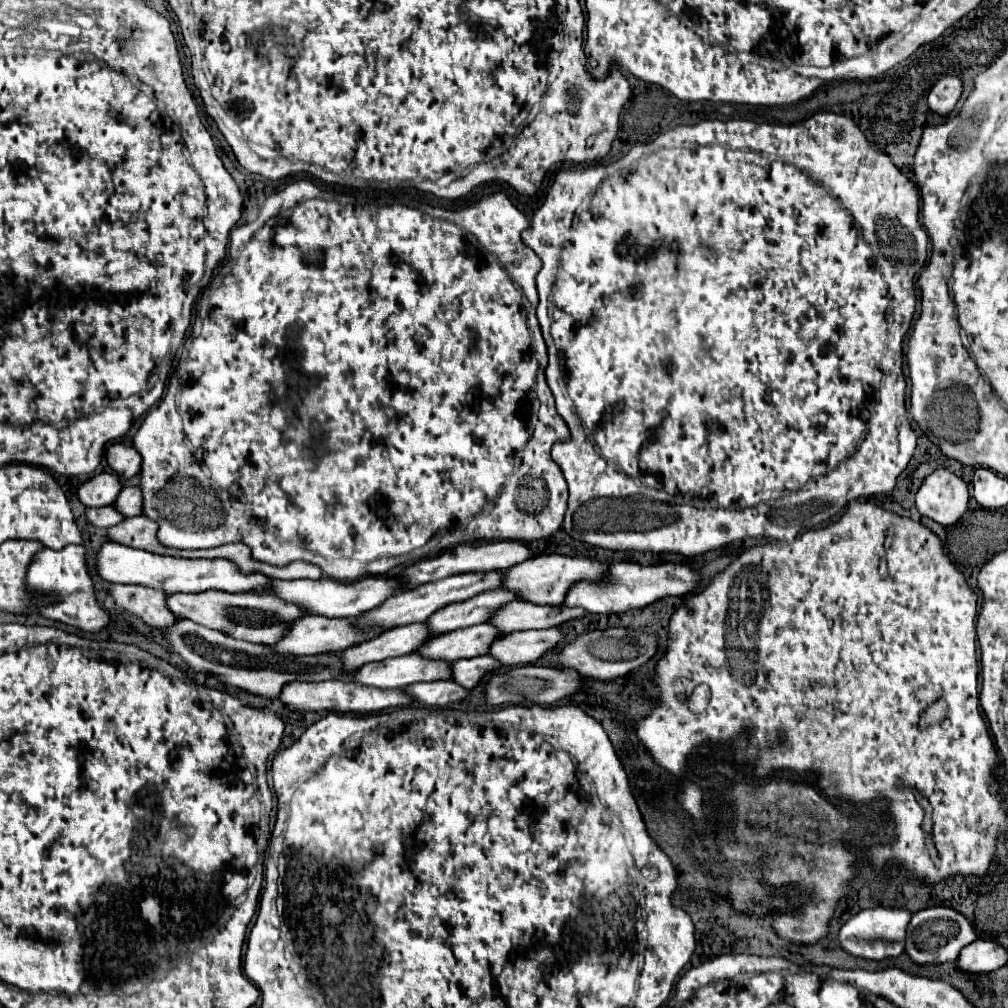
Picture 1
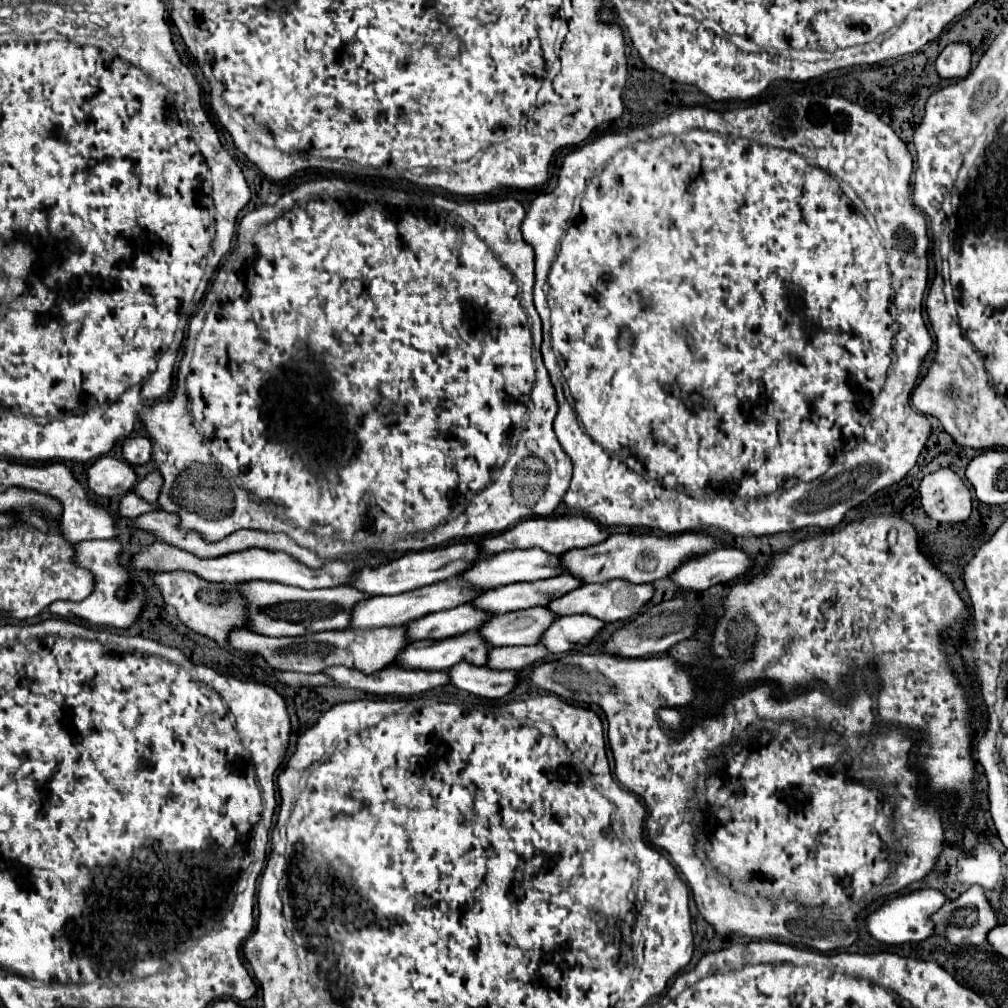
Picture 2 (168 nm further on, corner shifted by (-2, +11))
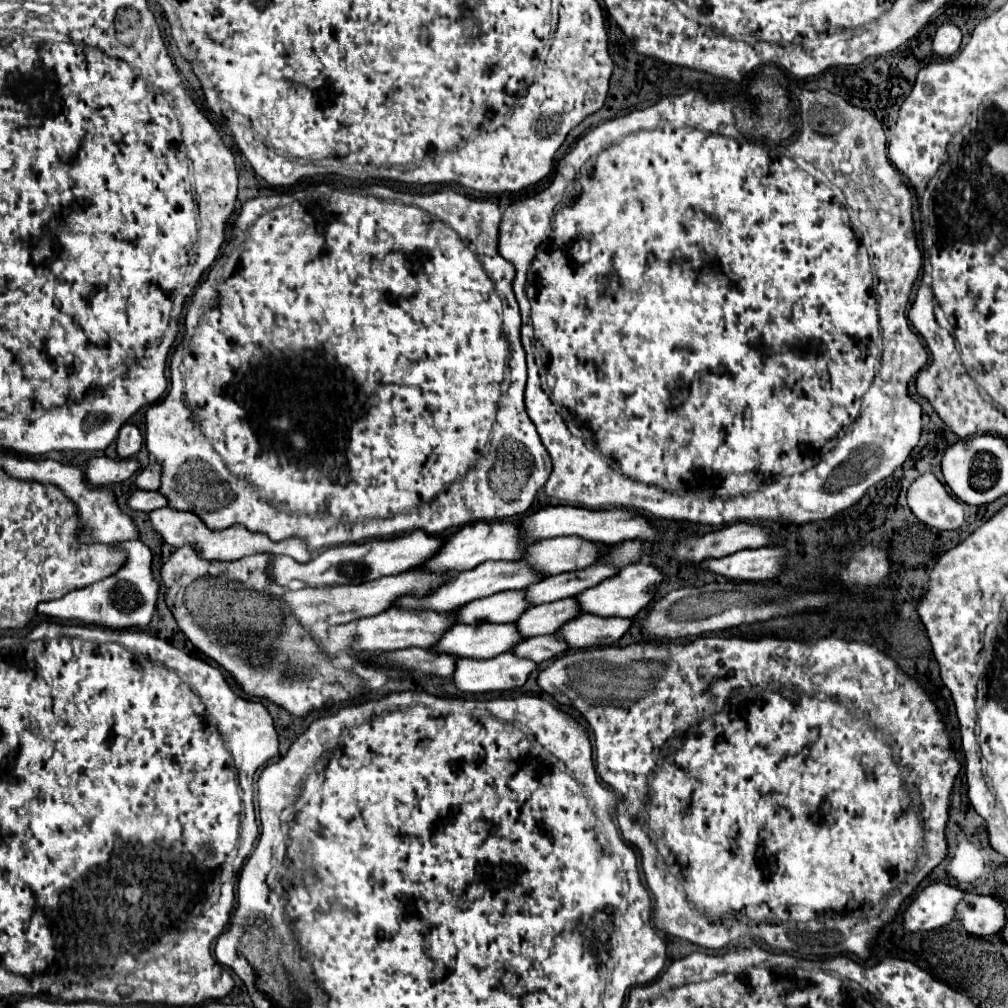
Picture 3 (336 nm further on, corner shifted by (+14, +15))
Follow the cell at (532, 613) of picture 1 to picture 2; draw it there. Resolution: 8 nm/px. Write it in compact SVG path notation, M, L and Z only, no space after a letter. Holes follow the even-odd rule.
M612 580L608 584L584 584L556 600L548 602L548 610L556 616L566 616L566 614L588 614L604 622L616 622L616 620L626 620L634 616L654 594L652 584L630 584L626 580Z

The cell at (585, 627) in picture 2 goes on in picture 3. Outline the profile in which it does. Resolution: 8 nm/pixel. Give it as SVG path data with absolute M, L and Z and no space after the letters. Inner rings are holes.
M580 614L578 618L566 622L556 636L564 638L570 648L594 648L610 646L618 642L632 626L628 618L600 618L594 614Z

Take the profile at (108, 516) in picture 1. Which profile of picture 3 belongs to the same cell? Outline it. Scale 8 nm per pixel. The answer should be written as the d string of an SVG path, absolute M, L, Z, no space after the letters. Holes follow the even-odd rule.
M136 490L130 500L128 506L132 510L142 510L142 512L152 512L156 508L164 508L168 506L168 498L160 492L146 492L146 490Z

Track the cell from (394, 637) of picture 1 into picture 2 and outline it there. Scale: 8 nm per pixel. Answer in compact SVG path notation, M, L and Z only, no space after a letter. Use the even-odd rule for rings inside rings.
M470 604L456 606L452 610L434 612L420 620L412 620L412 624L406 624L406 640L442 640L456 634L464 634L468 630L474 630L480 626L480 620L490 618L486 612L476 612L476 608L470 608Z

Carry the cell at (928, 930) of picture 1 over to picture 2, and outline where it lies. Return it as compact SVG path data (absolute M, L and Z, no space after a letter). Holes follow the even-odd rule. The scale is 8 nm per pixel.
M972 886L958 898L948 900L948 904L944 904L944 908L940 908L940 912L934 912L932 924L934 924L934 936L940 936L954 946L982 944L986 940L986 934L998 924L998 918L990 906L990 902L984 896L984 890L980 886Z

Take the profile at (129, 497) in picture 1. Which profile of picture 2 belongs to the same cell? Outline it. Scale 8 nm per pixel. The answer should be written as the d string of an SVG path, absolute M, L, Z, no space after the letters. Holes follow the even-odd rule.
M150 472L144 480L140 480L140 482L136 484L134 492L136 492L142 500L154 504L156 498L158 498L158 492L160 492L160 484L162 484L160 480L162 480L162 478L160 478L158 472Z

